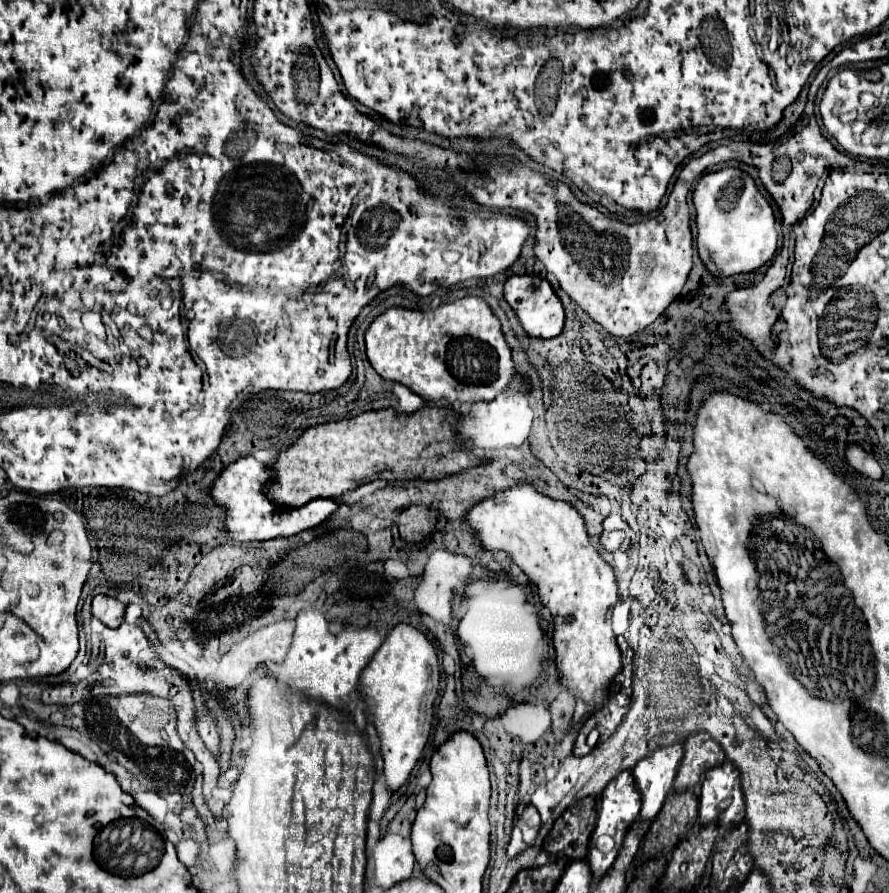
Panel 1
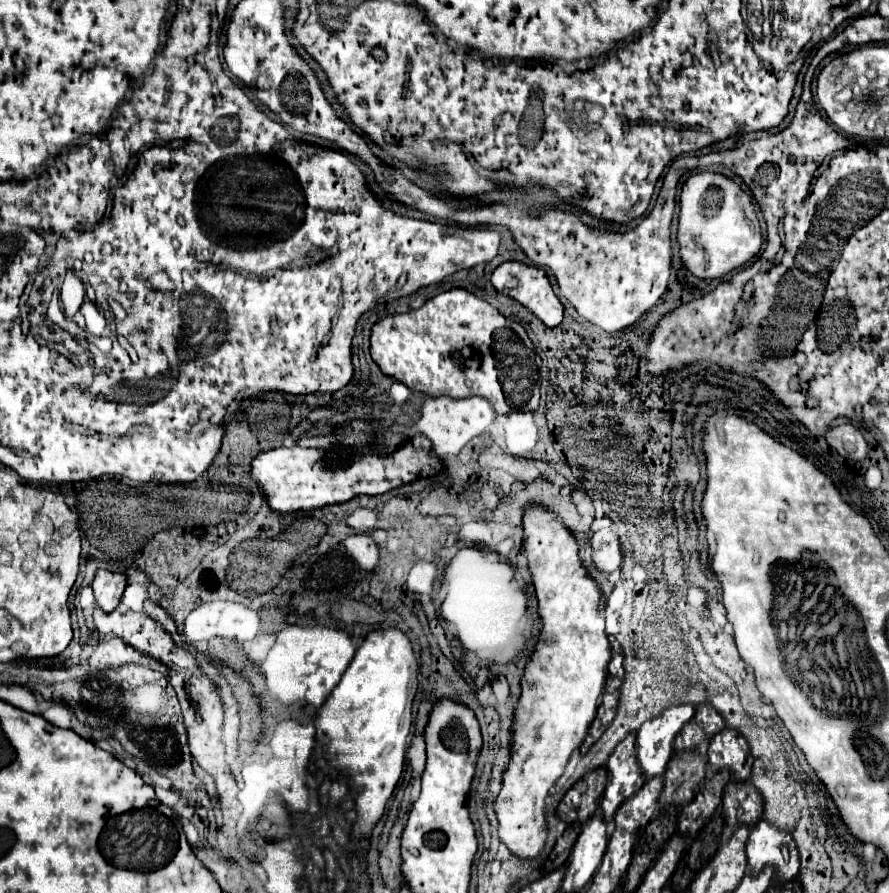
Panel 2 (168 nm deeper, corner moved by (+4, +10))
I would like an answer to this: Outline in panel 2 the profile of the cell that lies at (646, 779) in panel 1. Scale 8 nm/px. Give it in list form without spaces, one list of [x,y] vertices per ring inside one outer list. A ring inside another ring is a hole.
[[[682,704],[668,708],[660,718],[646,722],[636,736],[638,764],[646,780],[660,778],[666,772],[666,766],[674,754],[674,738],[692,718],[694,706]]]

